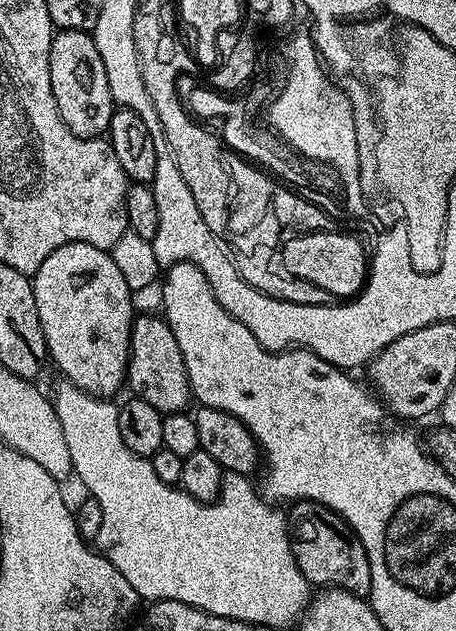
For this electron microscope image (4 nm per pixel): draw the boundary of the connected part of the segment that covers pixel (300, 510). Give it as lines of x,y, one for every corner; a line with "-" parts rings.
296,501
288,509
290,546
296,567
314,587
347,589
365,598
372,587
372,571
368,555
350,524
338,513
315,501

